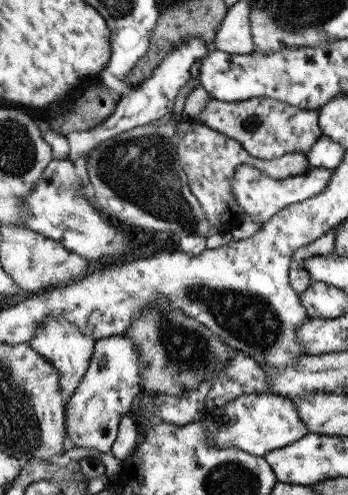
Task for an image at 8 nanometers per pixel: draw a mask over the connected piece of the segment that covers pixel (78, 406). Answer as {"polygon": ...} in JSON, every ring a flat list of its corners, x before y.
{"polygon":[[124,335,98,338,88,370,73,396,65,404,65,439,73,448,94,448,96,452,111,451,124,414,131,412,136,398,142,392,138,346]]}

